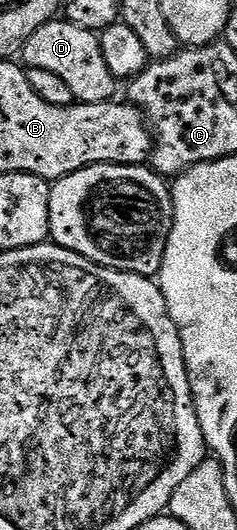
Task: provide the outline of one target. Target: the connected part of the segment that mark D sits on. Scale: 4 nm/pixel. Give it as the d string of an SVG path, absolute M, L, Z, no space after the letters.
M67 19L48 21L37 29L26 42L22 61L28 69L41 69L58 75L58 79L63 79L66 87L70 87L77 102L93 105L113 100L117 96L118 83L106 67L99 36L86 31L86 27L74 27L74 23Z

